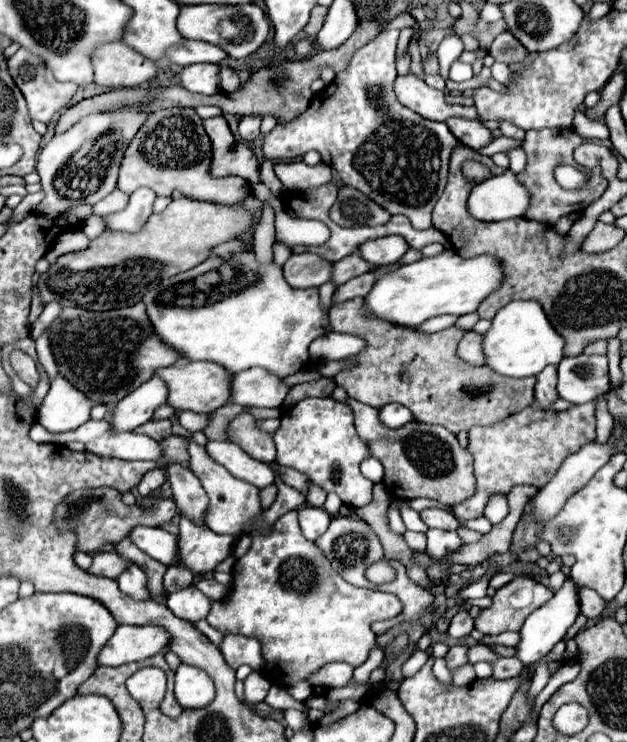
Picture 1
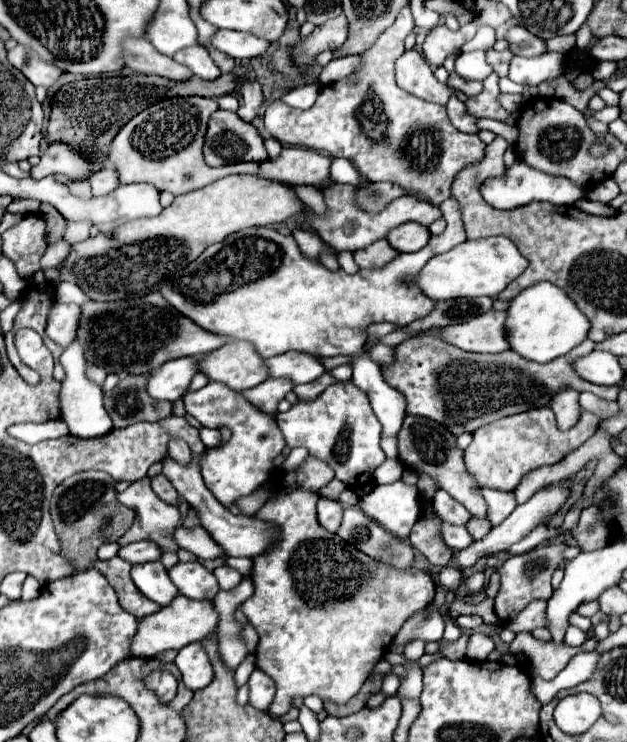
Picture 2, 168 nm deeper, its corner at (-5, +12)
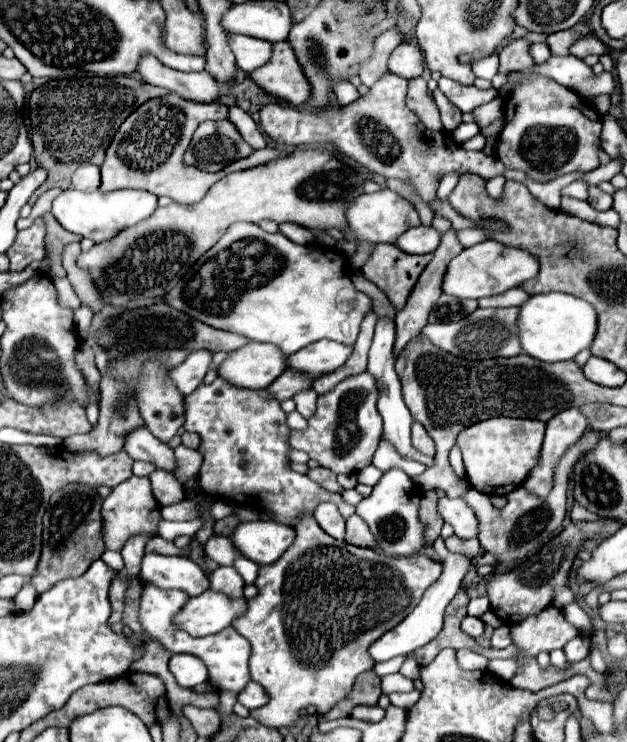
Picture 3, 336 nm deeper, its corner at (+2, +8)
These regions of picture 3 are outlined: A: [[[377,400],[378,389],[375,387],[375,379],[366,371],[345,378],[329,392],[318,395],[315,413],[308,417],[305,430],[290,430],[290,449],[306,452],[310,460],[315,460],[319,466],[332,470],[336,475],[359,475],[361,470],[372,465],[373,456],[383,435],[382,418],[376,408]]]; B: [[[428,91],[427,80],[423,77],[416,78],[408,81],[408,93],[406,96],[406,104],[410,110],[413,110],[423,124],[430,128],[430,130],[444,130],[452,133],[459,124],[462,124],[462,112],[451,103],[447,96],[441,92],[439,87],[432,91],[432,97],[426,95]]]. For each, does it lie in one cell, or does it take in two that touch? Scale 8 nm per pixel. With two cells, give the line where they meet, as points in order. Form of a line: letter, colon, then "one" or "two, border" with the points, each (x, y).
A: one
B: two, border (432, 97), (439, 113), (444, 129)

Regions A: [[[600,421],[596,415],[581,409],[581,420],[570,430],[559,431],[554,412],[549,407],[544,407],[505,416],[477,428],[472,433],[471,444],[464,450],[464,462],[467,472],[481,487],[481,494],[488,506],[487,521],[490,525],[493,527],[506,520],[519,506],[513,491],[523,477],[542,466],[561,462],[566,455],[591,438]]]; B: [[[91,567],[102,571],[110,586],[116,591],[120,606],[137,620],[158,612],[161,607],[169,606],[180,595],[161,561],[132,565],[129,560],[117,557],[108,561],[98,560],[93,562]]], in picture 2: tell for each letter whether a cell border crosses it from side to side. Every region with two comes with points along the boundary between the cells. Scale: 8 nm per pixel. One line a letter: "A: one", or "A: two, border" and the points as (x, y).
A: two, border (481, 488), (493, 487), (512, 491)
B: two, border (133, 565), (130, 571), (133, 583), (147, 598), (154, 601), (160, 607)

